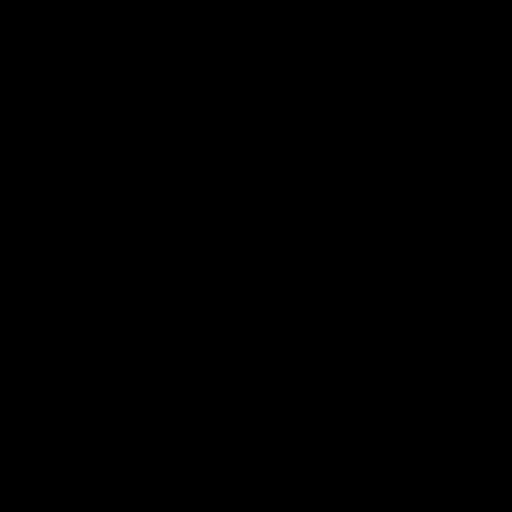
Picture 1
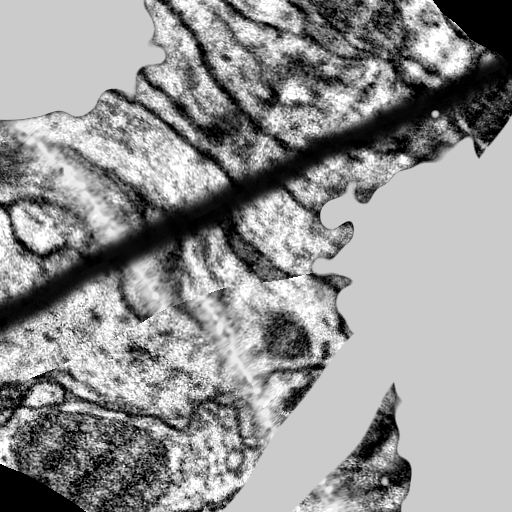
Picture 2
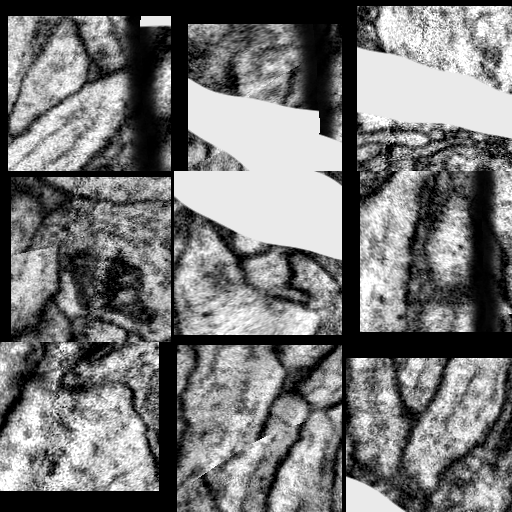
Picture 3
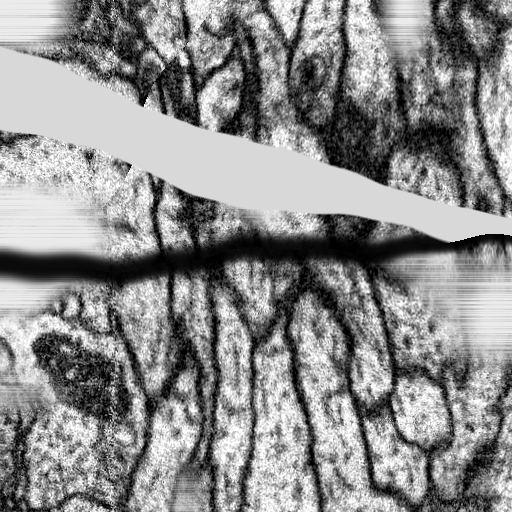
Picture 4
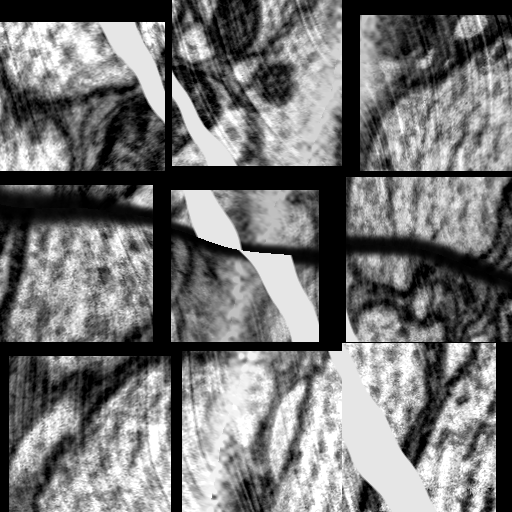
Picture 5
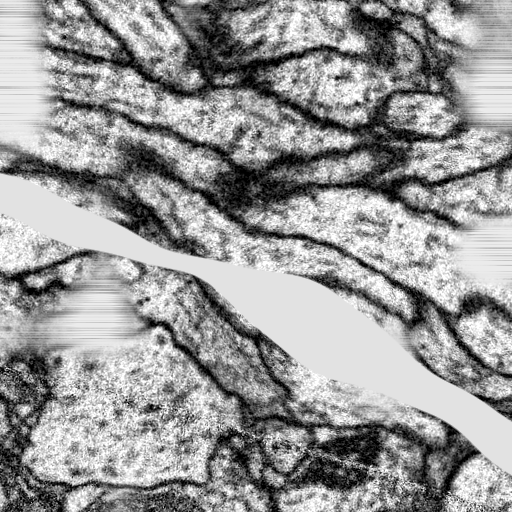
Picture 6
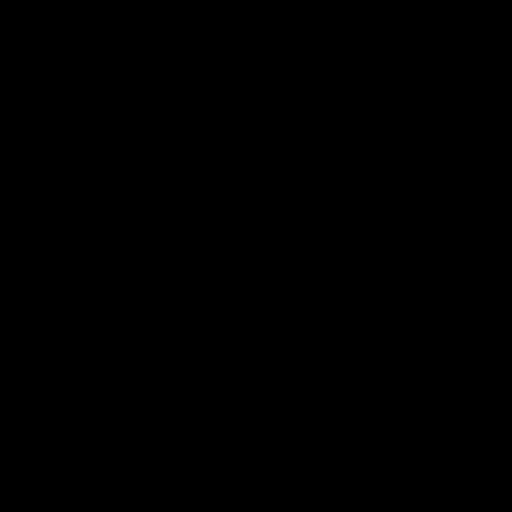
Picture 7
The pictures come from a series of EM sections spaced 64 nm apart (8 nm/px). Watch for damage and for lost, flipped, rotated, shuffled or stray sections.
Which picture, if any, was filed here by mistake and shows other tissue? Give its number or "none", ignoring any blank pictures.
5

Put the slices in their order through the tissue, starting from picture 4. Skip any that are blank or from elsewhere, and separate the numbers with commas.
4, 3, 6, 2

